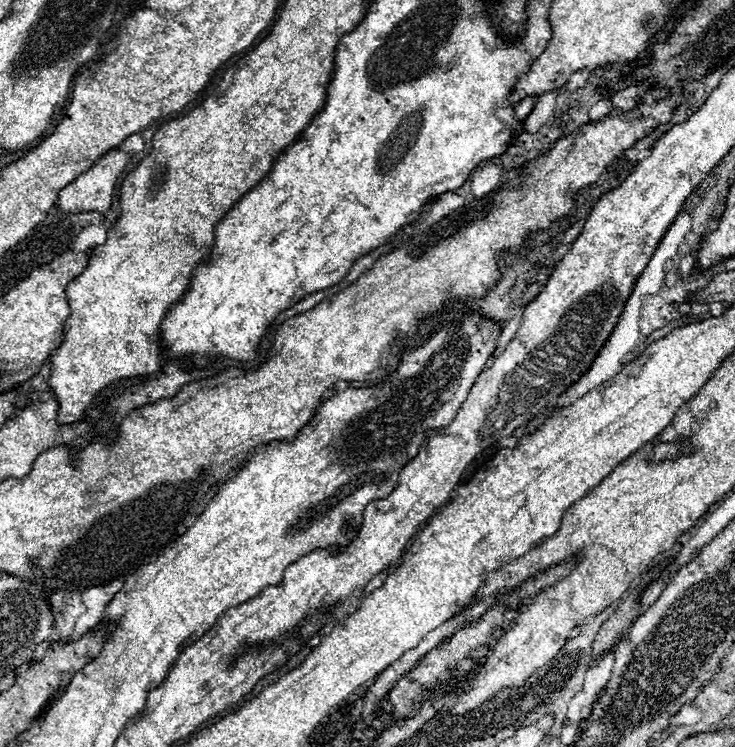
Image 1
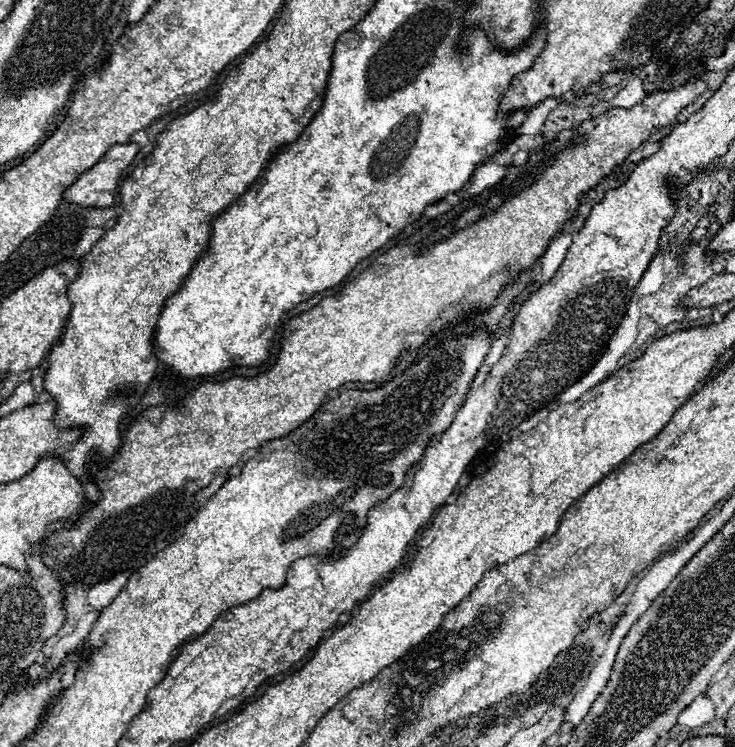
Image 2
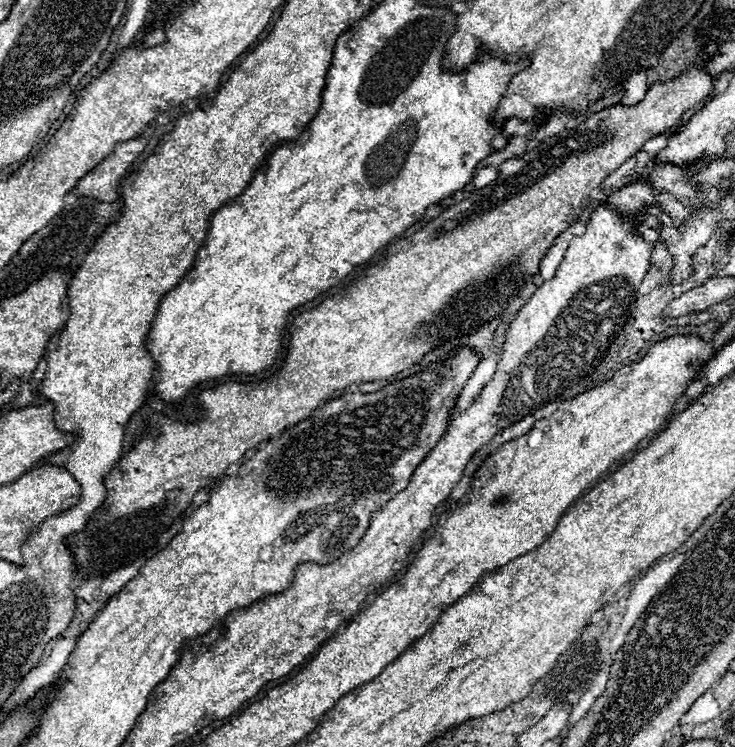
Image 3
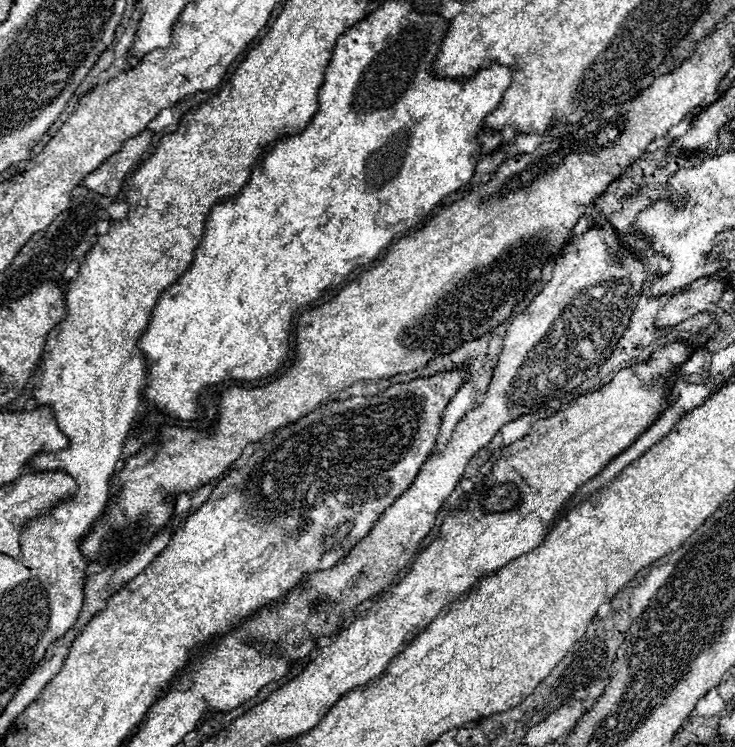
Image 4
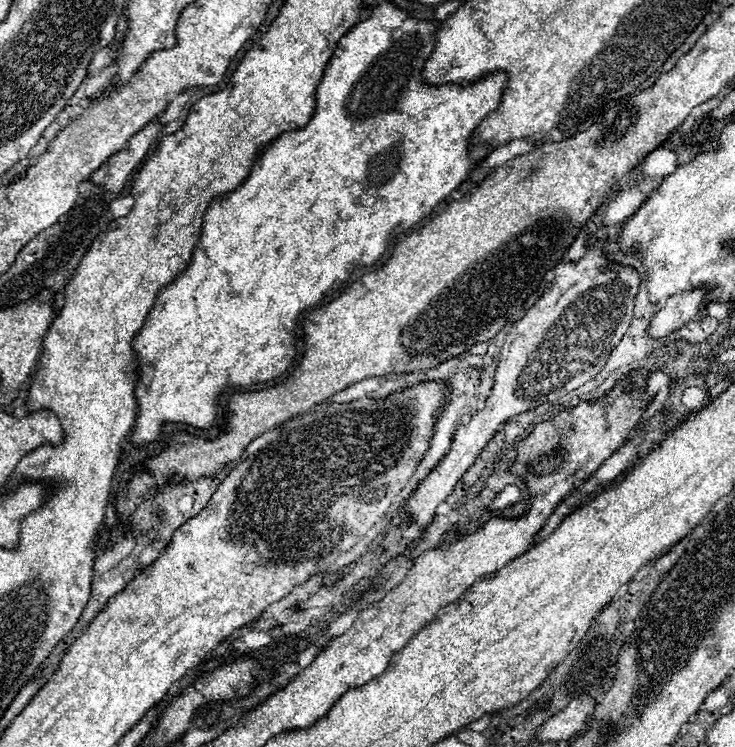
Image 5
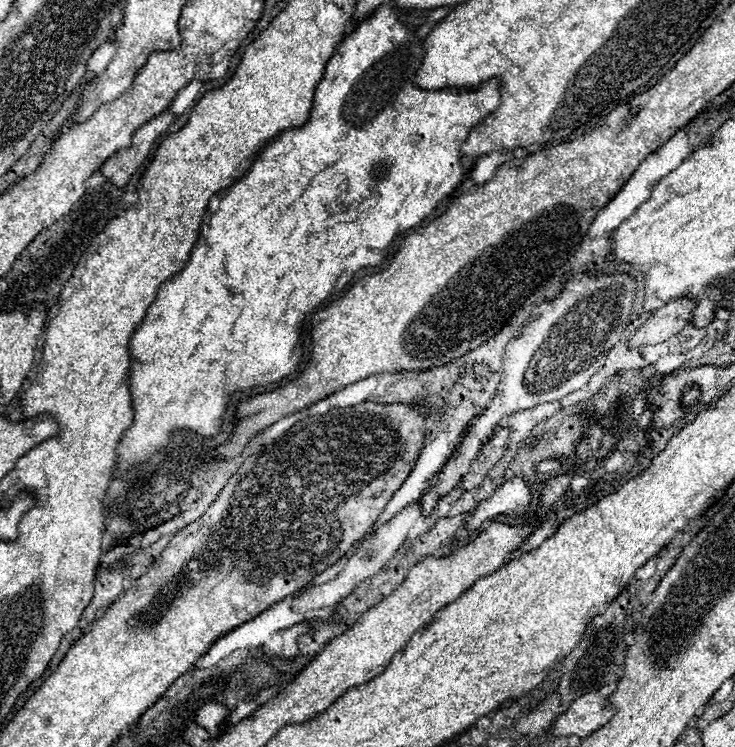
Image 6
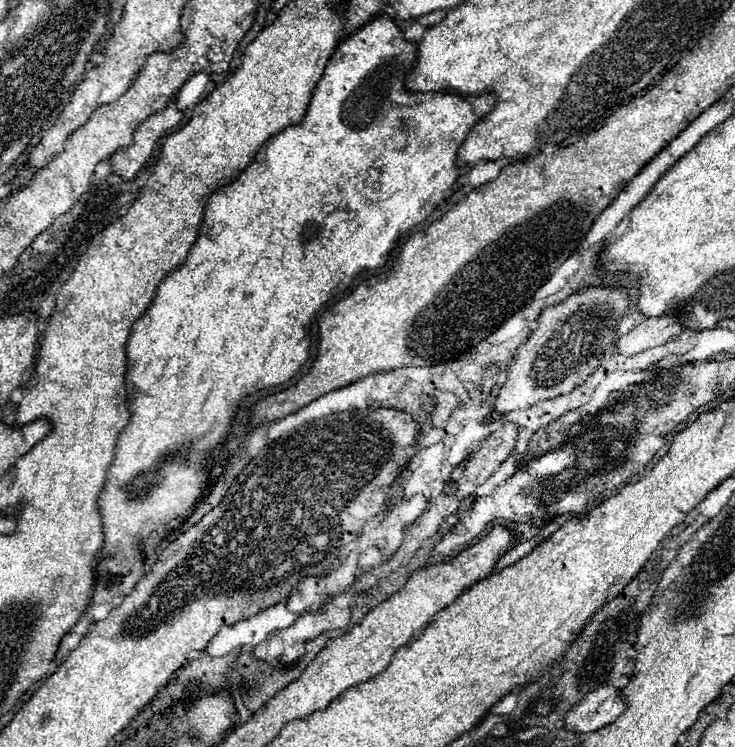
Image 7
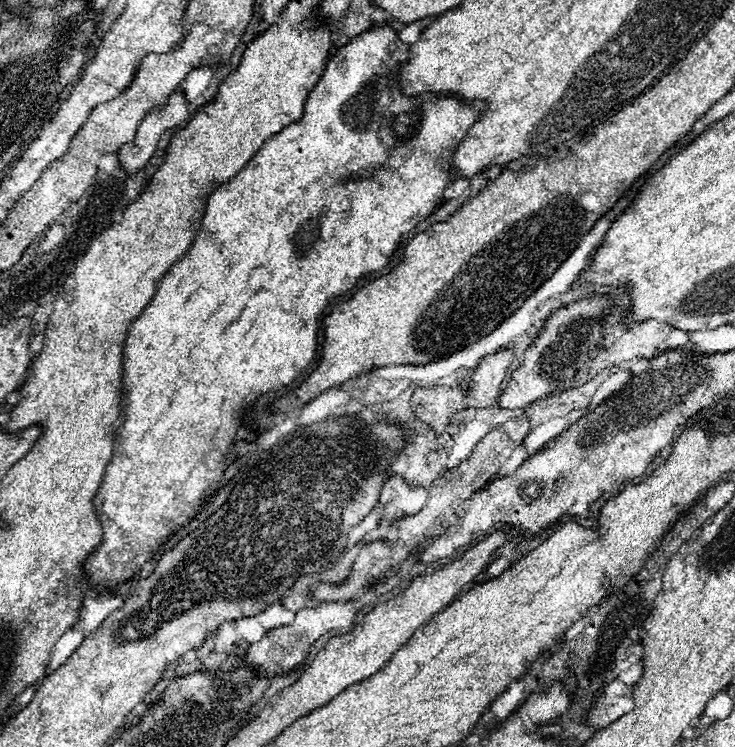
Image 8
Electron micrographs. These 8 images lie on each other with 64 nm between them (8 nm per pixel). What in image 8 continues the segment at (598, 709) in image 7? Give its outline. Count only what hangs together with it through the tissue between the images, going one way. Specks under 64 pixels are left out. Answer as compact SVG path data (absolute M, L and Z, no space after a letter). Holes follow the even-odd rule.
M619 680L608 684L602 690L602 698L590 710L586 722L598 730L598 728L610 726L614 720L618 720L618 716L624 716L626 712L630 712L634 708L632 687L633 685L627 685Z

